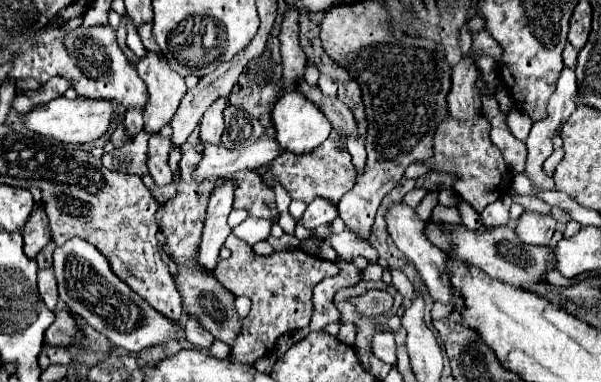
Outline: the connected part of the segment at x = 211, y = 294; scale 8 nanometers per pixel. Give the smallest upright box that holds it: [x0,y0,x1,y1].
[156,149,242,343]

